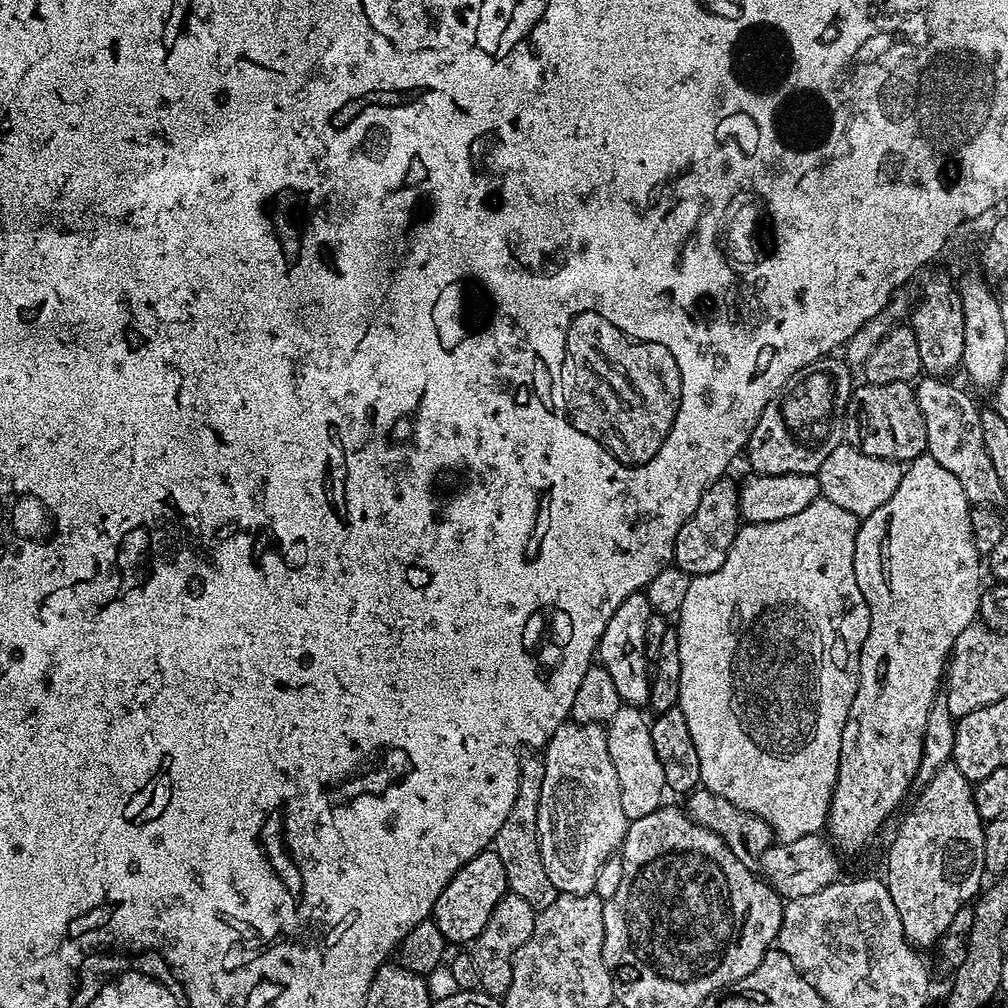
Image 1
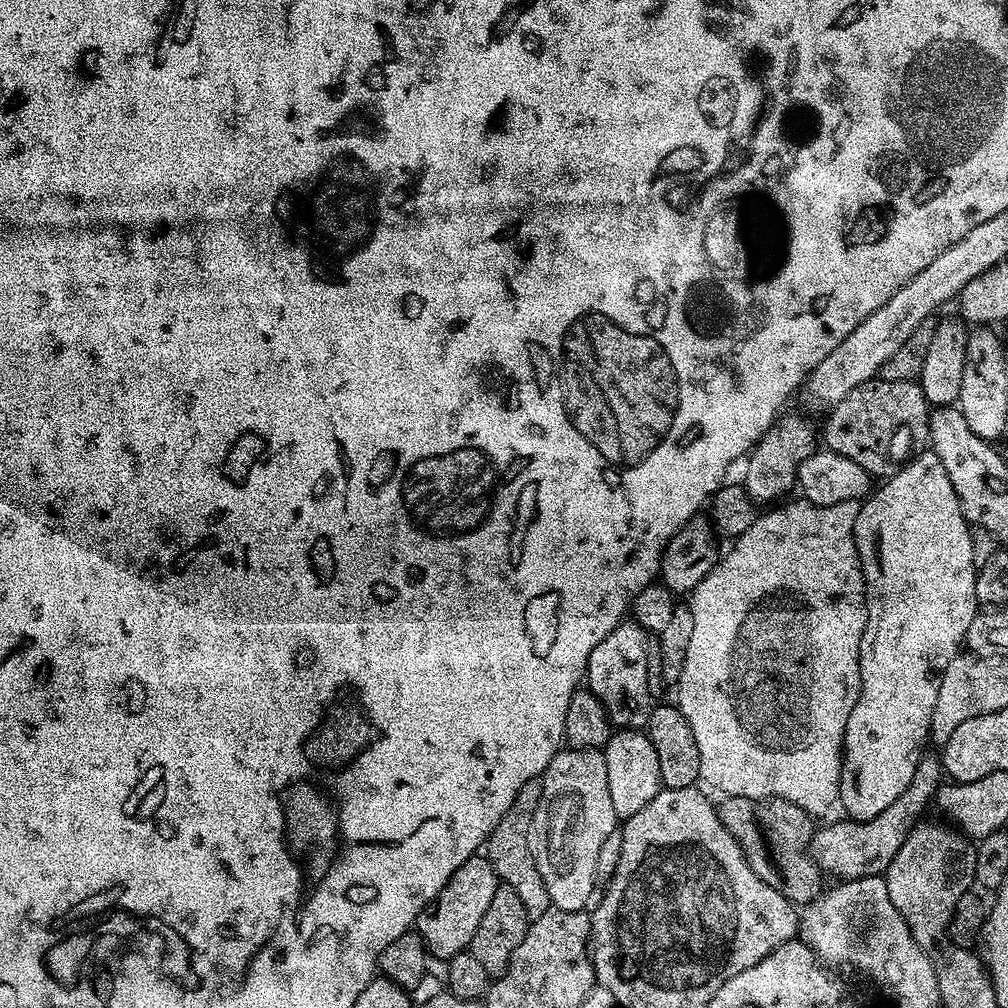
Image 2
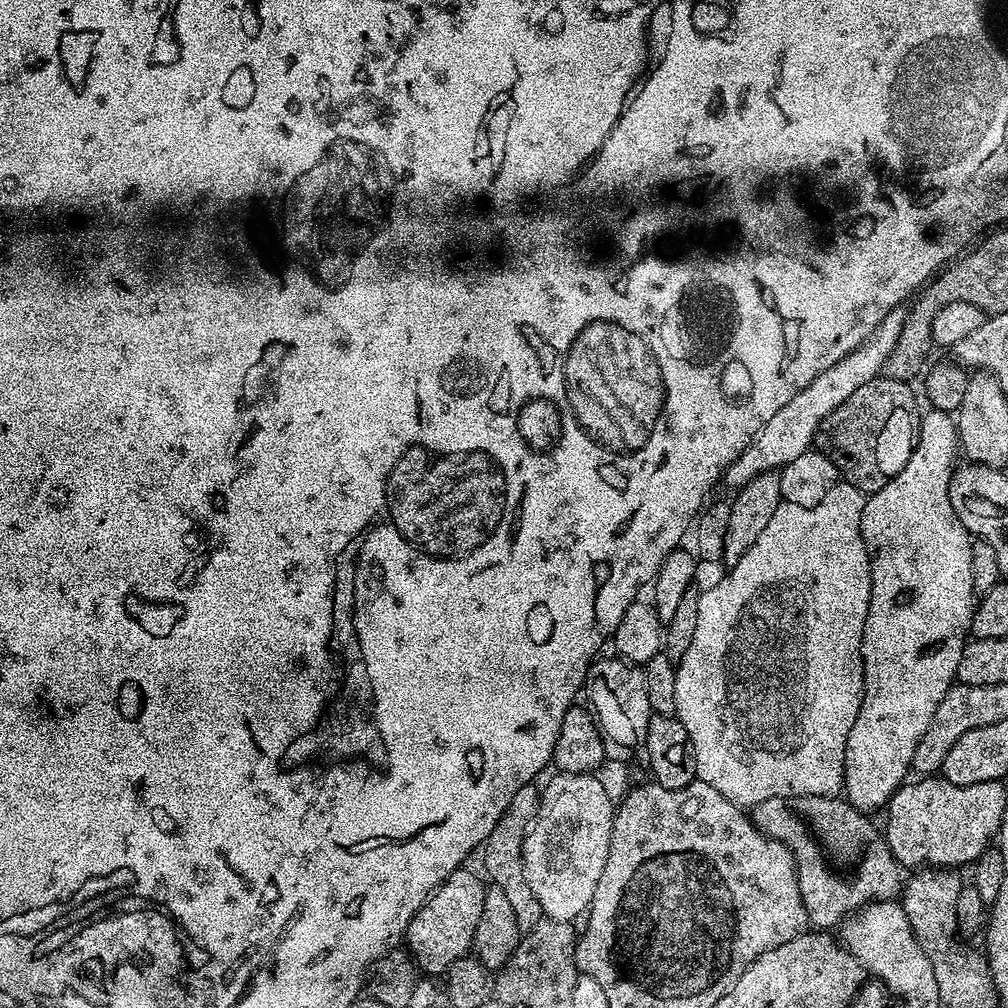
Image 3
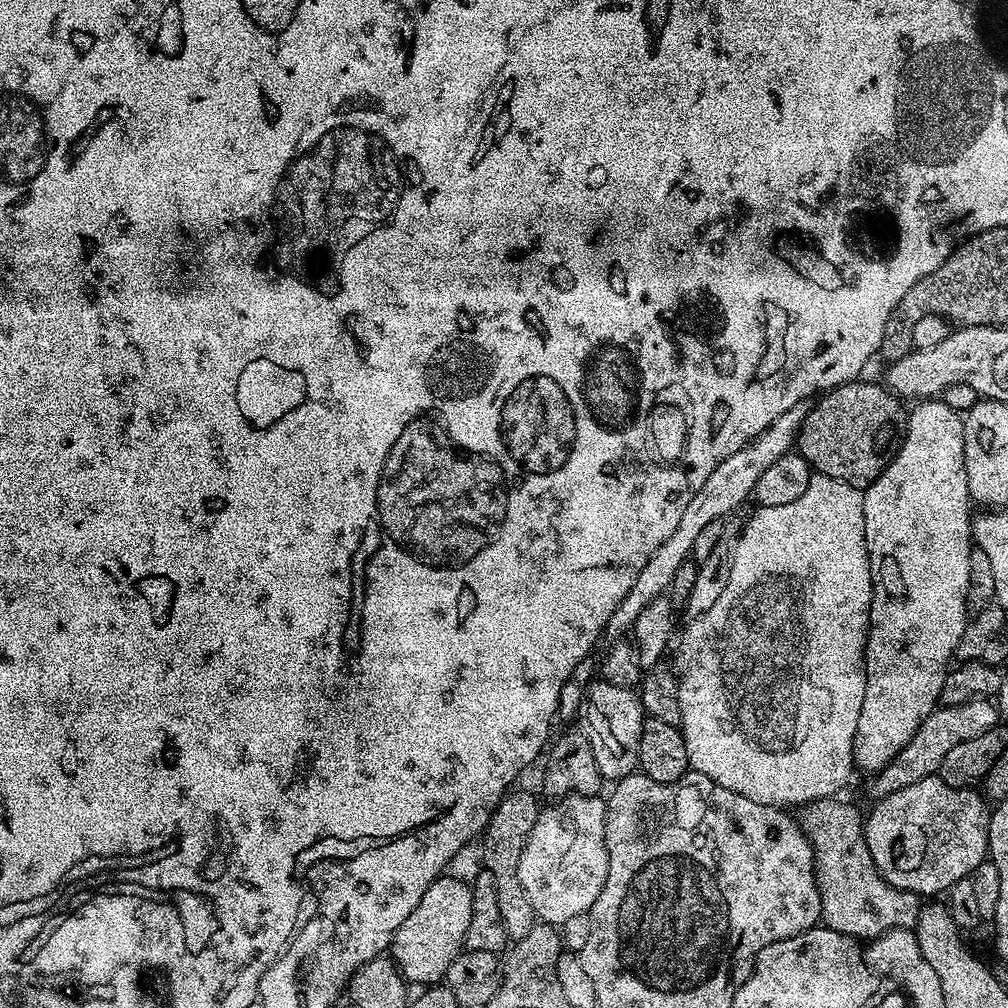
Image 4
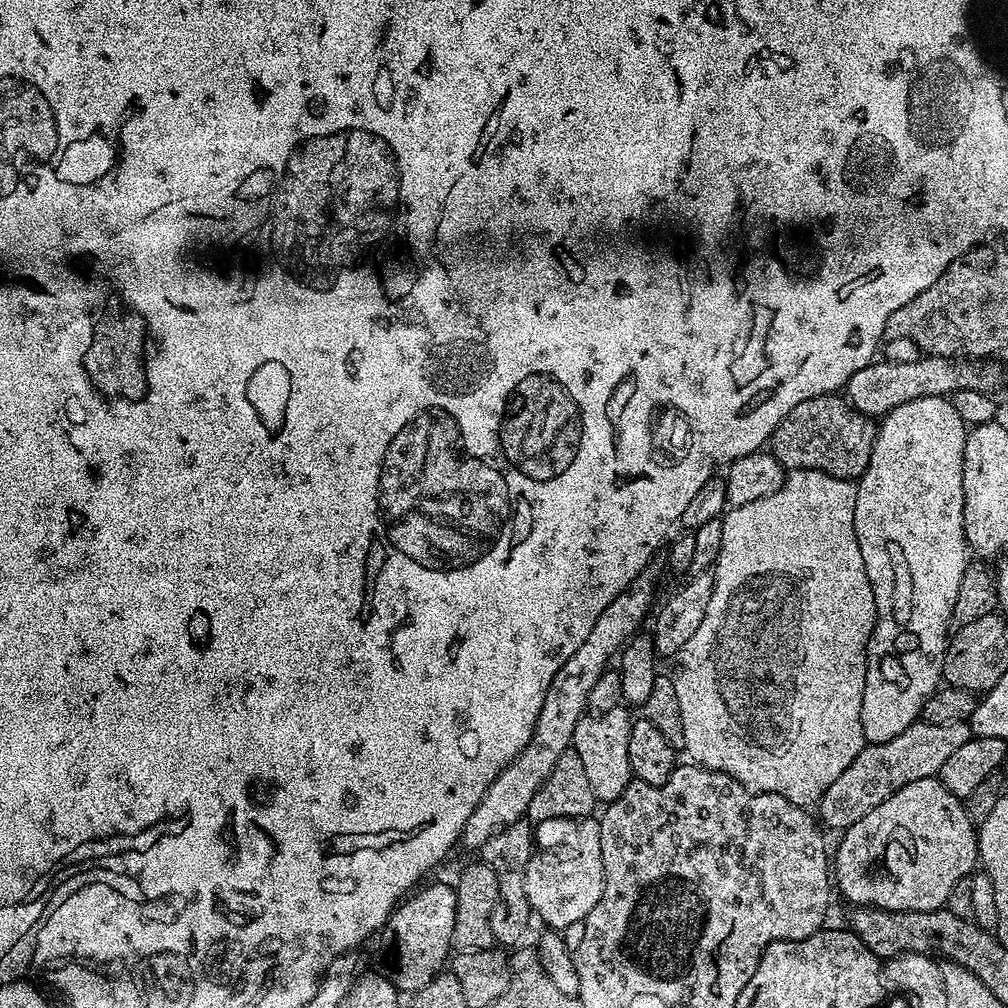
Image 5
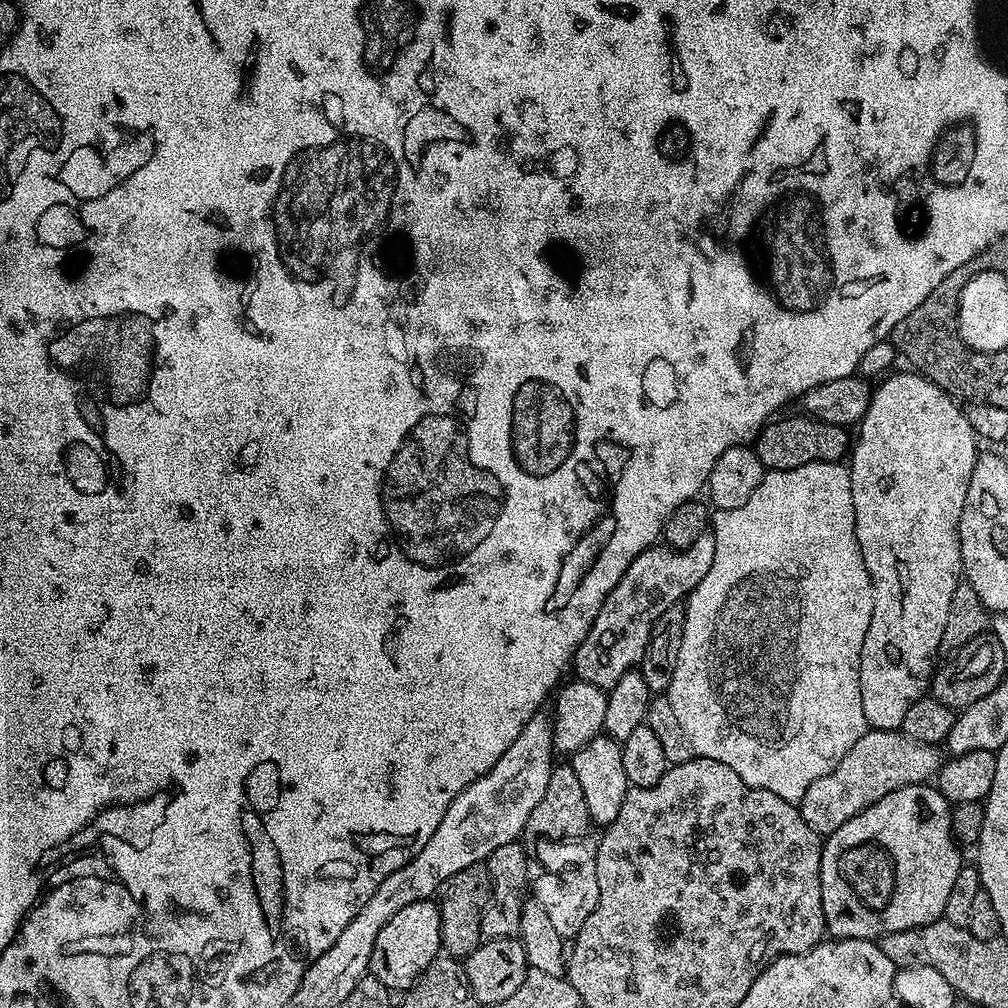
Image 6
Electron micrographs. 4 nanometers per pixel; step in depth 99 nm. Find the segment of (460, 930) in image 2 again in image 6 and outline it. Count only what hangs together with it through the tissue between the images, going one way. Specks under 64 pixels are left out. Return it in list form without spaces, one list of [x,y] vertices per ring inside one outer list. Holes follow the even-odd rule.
[[[435,899],[419,900],[410,902],[410,906],[402,906],[402,910],[398,910],[398,914],[394,914],[394,918],[390,918],[390,922],[378,930],[368,972],[393,993],[407,992],[432,965],[433,960],[441,955],[441,934],[440,905]]]

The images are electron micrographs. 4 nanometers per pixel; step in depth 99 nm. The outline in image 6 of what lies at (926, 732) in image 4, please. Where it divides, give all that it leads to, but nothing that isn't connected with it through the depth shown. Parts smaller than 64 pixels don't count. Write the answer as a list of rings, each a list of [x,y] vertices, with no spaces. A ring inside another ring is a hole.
[[[899,730],[861,731],[858,742],[850,746],[846,758],[806,790],[798,802],[800,814],[815,832],[827,834],[838,830],[838,826],[874,806],[878,798],[886,798],[886,794],[894,794],[894,790],[902,790],[902,786],[931,781],[940,771],[940,751],[939,747],[912,740]]]

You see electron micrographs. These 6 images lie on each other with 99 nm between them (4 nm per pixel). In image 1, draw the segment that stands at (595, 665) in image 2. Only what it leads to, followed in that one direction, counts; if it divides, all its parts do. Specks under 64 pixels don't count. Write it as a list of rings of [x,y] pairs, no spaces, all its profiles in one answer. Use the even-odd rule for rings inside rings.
[[[643,591],[630,594],[618,610],[606,622],[606,630],[600,639],[598,660],[614,682],[614,690],[625,705],[644,706],[648,702],[648,682],[650,679],[650,660],[644,657],[644,647],[648,644],[648,619],[654,613],[647,595]]]

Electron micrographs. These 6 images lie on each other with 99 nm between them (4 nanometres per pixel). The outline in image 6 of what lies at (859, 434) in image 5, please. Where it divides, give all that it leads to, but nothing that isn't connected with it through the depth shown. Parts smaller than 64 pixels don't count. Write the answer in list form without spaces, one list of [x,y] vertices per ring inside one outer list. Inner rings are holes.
[[[803,414],[788,416],[785,420],[780,419],[776,418],[765,424],[754,441],[754,451],[765,469],[774,472],[794,470],[810,462],[822,462],[823,460],[840,462],[849,455],[850,436],[844,433],[847,431],[841,425],[827,424]]]

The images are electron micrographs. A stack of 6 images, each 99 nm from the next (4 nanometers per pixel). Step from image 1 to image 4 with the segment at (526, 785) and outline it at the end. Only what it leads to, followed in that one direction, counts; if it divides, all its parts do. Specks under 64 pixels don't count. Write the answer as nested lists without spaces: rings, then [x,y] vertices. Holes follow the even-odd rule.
[[[509,791],[508,795],[500,799],[499,806],[492,809],[492,816],[482,833],[483,867],[490,874],[494,874],[494,887],[498,889],[498,910],[502,914],[502,926],[509,941],[512,942],[526,938],[526,934],[530,934],[530,930],[538,923],[536,912],[530,906],[530,898],[526,898],[522,882],[518,878],[518,862],[522,858],[526,838],[530,830],[534,830],[534,822],[538,822],[542,811],[542,804],[539,804],[530,793],[516,791]]]

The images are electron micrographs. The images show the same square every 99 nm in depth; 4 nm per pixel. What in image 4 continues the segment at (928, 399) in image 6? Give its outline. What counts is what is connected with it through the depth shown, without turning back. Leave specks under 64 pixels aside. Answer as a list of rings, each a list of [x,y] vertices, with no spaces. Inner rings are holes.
[[[929,398],[919,401],[912,413],[907,413],[906,423],[902,428],[904,441],[896,452],[893,460],[889,459],[880,470],[880,477],[869,484],[864,492],[864,537],[870,562],[870,574],[872,575],[872,609],[870,610],[870,627],[868,641],[864,651],[864,665],[866,666],[866,698],[860,707],[858,714],[858,730],[852,733],[852,762],[857,769],[860,768],[867,774],[875,774],[883,770],[914,738],[918,726],[923,722],[932,709],[940,704],[942,694],[942,682],[946,682],[950,671],[950,665],[956,656],[956,647],[964,633],[964,627],[968,625],[970,613],[966,594],[970,582],[970,554],[974,547],[972,539],[972,520],[968,516],[970,501],[968,498],[968,483],[966,482],[966,466],[964,465],[964,422],[961,413],[955,412],[950,406],[944,404],[943,399]]]

